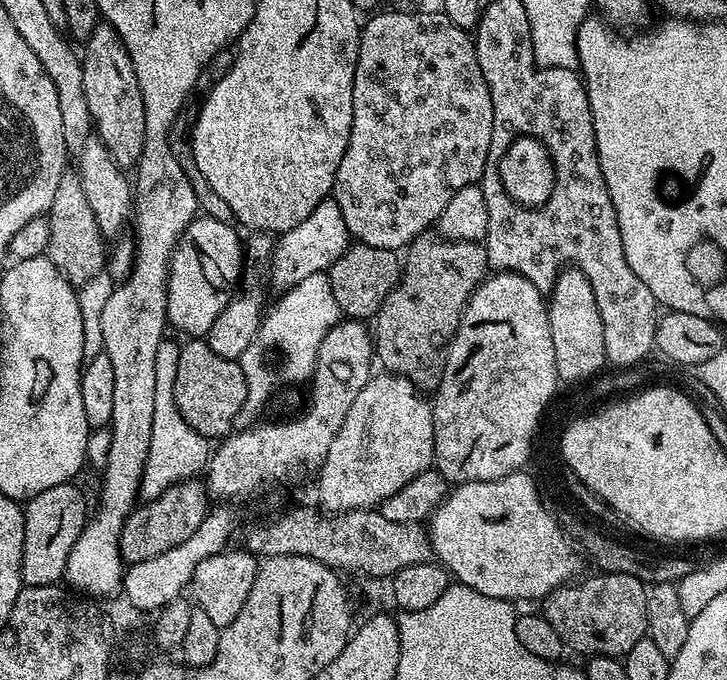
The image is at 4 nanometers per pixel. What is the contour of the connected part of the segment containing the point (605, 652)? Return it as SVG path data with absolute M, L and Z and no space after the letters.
M600 572L596 576L585 575L575 582L556 588L542 601L542 614L558 634L561 645L581 652L584 658L590 656L615 656L622 658L643 636L648 635L648 594L645 581L625 572Z

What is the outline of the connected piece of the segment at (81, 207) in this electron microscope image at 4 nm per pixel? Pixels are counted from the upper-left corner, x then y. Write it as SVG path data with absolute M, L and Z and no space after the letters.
M65 174L54 190L54 202L50 202L47 213L50 222L50 242L47 257L73 286L86 284L92 277L99 276L106 268L105 237L100 234L100 227L90 210L90 202L82 191L79 175Z

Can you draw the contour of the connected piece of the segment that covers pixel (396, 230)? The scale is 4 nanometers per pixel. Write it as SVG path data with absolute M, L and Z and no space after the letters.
M436 10L436 12L380 12L380 13L379 13L379 12L380 12L380 11L377 11L377 12L376 12L376 13L375 13L375 14L372 14L372 15L376 15L376 14L377 14L377 16L372 16L372 17L370 17L370 18L369 18L369 20L367 20L367 19L365 19L365 20L364 20L364 21L363 21L363 24L362 24L362 27L361 27L361 29L360 29L360 49L359 49L359 50L358 50L358 62L357 62L357 63L356 63L356 69L355 69L355 70L354 70L354 118L353 118L353 119L352 119L352 129L351 129L351 130L350 130L350 142L349 142L349 143L348 143L348 145L347 145L347 146L346 146L346 154L342 154L342 162L341 162L341 163L340 163L340 165L339 165L339 166L338 166L338 174L337 174L337 175L336 175L336 181L335 181L335 182L334 182L334 186L333 186L333 187L332 187L332 196L333 196L333 197L334 197L334 199L335 199L335 202L336 202L336 205L337 205L337 206L338 206L338 210L342 210L342 218L346 218L346 226L347 226L347 227L348 227L348 234L349 234L349 237L351 237L351 239L352 239L352 240L353 240L353 241L356 241L356 242L357 242L357 241L360 241L360 242L362 242L362 243L365 243L365 244L366 244L366 246L378 246L378 247L386 247L386 248L391 248L391 249L395 249L395 250L404 250L404 249L407 249L407 247L408 247L408 245L409 245L409 244L411 244L411 243L412 243L412 241L413 241L413 240L415 240L415 239L416 239L416 237L417 237L417 236L422 236L422 235L425 235L425 233L427 233L427 232L428 232L428 231L429 231L429 229L431 229L431 228L428 228L428 227L430 227L430 226L431 226L431 224L432 224L432 227L433 227L433 225L435 225L435 224L436 224L436 223L437 223L437 221L439 221L439 218L440 218L440 215L441 215L441 214L442 214L442 210L446 210L446 206L447 206L447 205L448 205L448 203L449 203L449 202L450 202L450 198L454 198L454 194L458 194L458 190L462 190L462 189L463 189L463 188L465 188L465 187L466 187L466 186L470 186L470 185L471 185L471 184L480 184L480 183L481 183L481 181L483 181L483 179L484 179L484 167L485 167L485 166L486 166L486 162L487 162L487 161L488 161L488 151L489 151L489 150L490 150L490 134L491 134L491 133L492 133L492 131L493 131L493 130L494 130L494 106L493 106L493 105L492 105L492 99L491 99L491 98L490 98L490 86L489 86L489 85L488 85L488 83L487 83L487 82L486 82L486 78L485 78L485 77L484 77L484 75L483 75L483 74L482 74L482 66L478 66L478 54L477 54L477 53L476 53L476 42L475 42L475 39L473 39L473 37L472 37L472 36L471 36L471 35L470 35L470 32L469 32L469 29L466 29L466 28L459 28L459 27L458 27L458 26L454 26L454 22L450 22L450 18L449 18L449 17L448 17L448 16L447 16L447 14L446 14L446 13L445 13L445 12L443 12L443 10Z

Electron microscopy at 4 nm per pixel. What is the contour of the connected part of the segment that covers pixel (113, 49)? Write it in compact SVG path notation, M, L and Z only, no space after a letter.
M107 22L97 23L82 48L82 86L86 90L86 106L90 106L95 135L110 150L118 167L128 170L139 161L146 134L146 110L142 106L142 90L124 41Z

